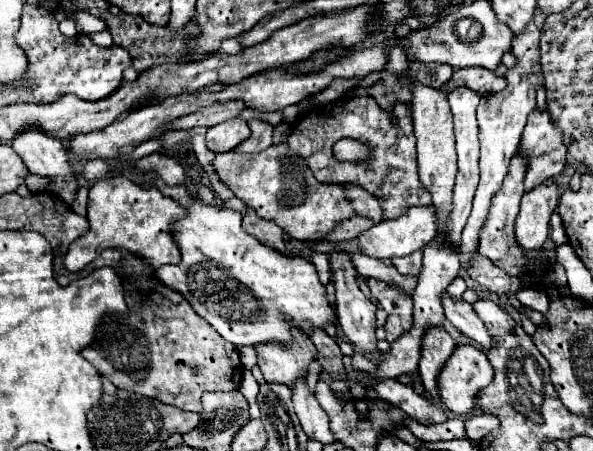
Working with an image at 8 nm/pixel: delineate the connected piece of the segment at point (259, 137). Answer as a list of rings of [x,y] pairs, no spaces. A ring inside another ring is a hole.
[[[252,118],[248,120],[248,126],[252,130],[252,136],[244,142],[244,146],[238,146],[236,152],[246,152],[246,146],[250,146],[248,152],[260,152],[266,150],[268,146],[272,146],[272,134],[274,134],[274,126],[270,126],[266,120],[262,118]]]

